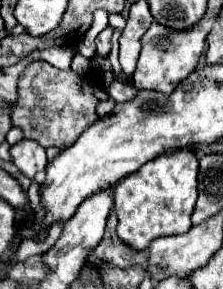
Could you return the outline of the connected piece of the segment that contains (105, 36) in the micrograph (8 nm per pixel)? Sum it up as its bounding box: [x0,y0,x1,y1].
[95,25,113,55]

